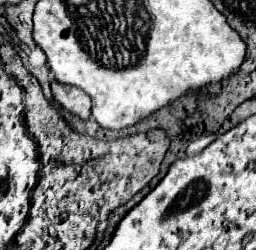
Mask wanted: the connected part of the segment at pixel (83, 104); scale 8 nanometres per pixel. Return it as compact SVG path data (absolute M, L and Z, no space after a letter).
M52 81L52 95L54 95L56 103L60 107L64 107L66 111L70 111L72 115L80 117L82 121L90 119L92 101L82 89L78 89L74 85L60 85L60 83Z

